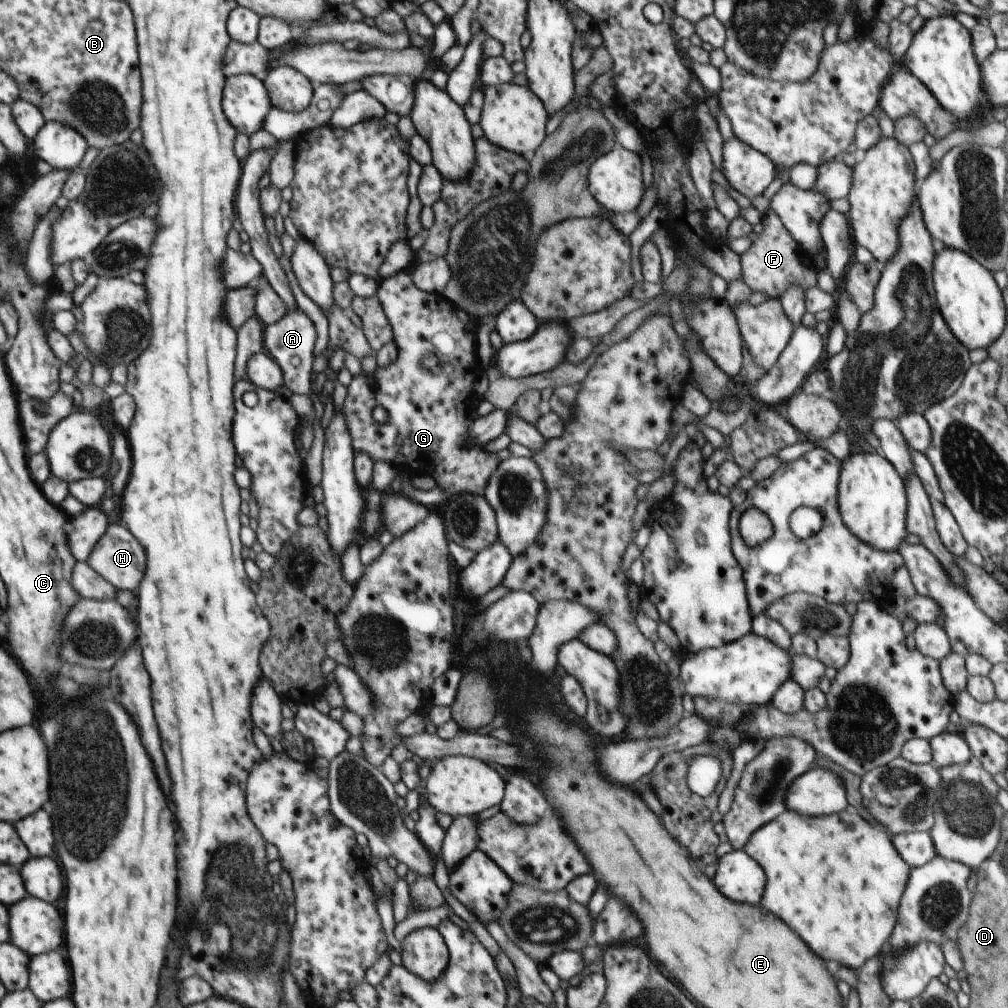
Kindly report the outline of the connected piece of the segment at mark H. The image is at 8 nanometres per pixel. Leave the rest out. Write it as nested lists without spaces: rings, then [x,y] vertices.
[[[110,524],[88,564],[116,588],[138,590],[146,572],[146,554],[124,526]]]

